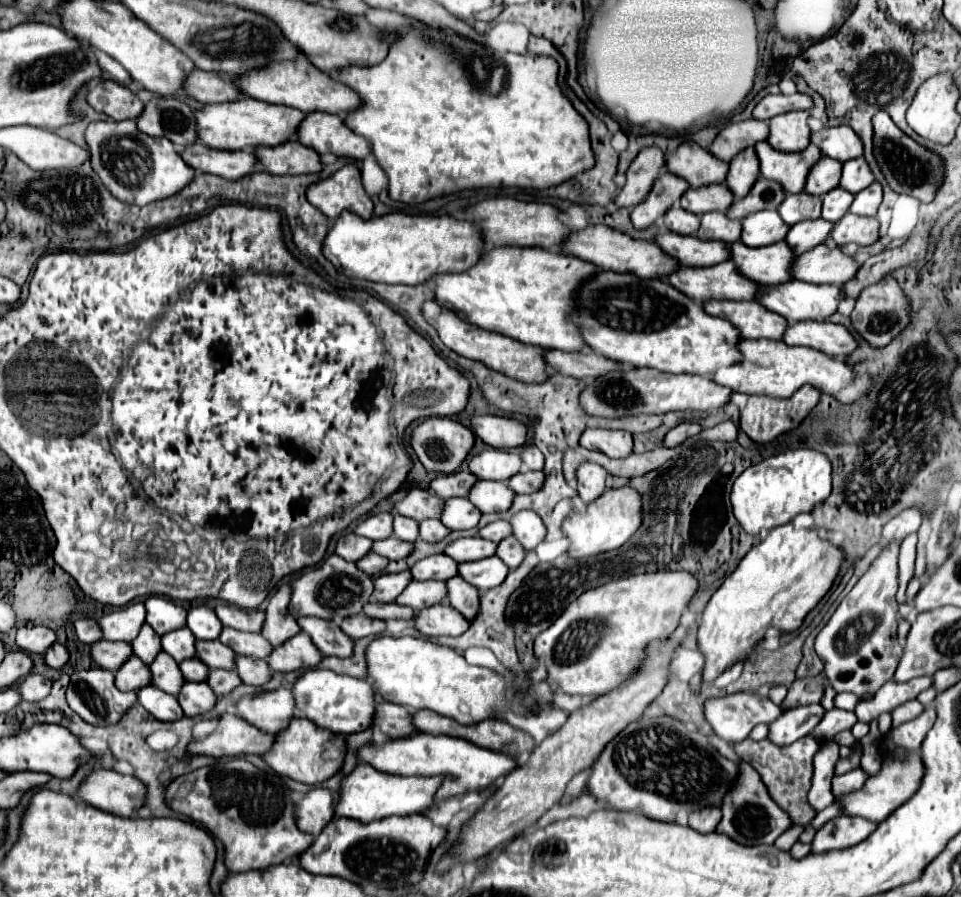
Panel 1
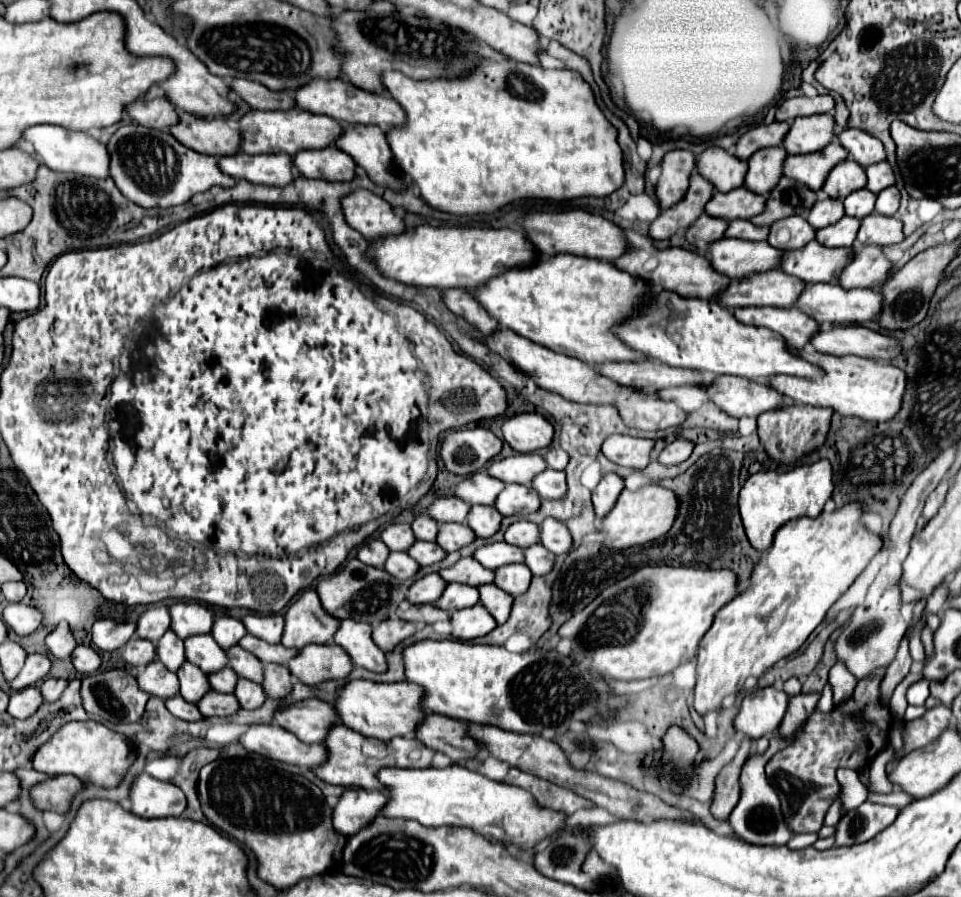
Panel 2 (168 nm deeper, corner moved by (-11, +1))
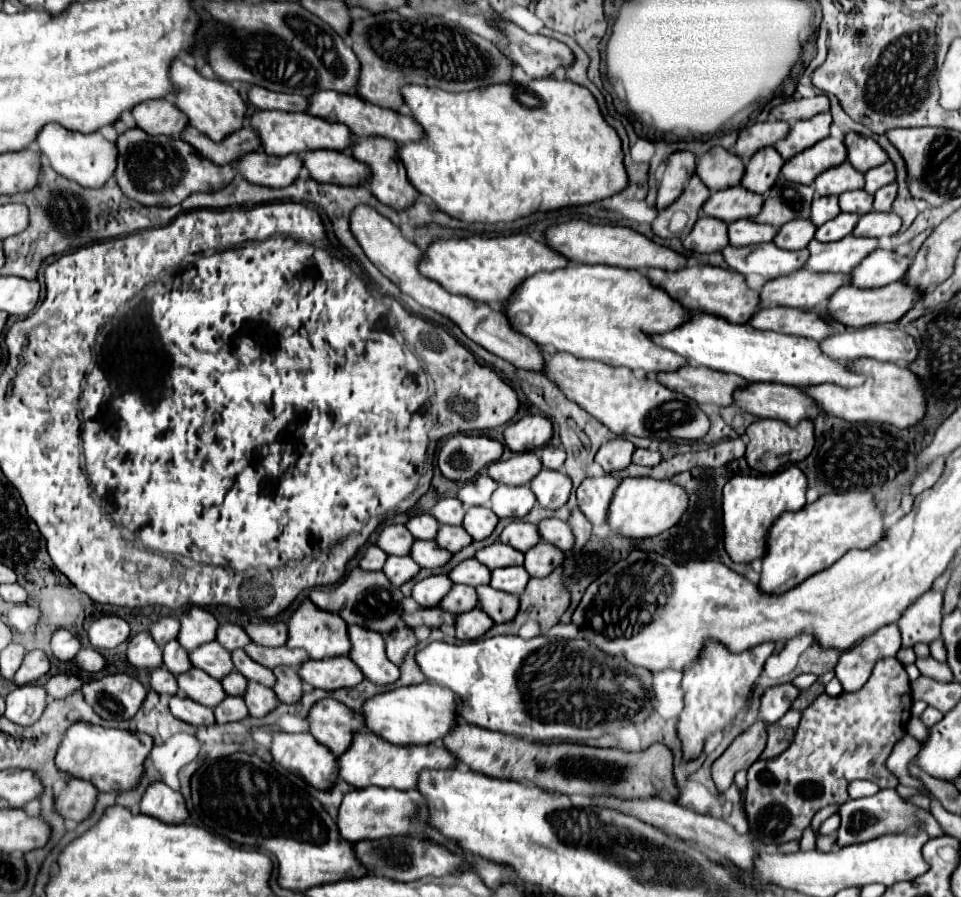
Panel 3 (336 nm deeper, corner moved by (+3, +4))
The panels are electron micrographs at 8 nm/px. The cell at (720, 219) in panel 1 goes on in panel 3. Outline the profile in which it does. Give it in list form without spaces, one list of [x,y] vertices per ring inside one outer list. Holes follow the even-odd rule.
[[[740,219],[728,225],[730,245],[732,247],[746,247],[746,245],[760,245],[774,241],[778,229],[772,225],[760,225],[750,219]]]

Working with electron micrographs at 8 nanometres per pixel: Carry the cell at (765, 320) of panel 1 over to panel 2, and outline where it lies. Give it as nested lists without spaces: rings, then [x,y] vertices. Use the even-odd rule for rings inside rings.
[[[796,306],[790,308],[734,308],[732,314],[742,324],[752,326],[766,326],[780,336],[784,336],[786,344],[790,348],[804,348],[812,334],[820,328],[818,322],[814,322],[810,316],[802,314]]]

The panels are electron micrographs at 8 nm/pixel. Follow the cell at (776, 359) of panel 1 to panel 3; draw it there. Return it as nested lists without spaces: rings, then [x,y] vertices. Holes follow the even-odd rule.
[[[858,359],[850,363],[856,373],[866,375],[864,385],[846,389],[838,385],[814,385],[804,391],[812,395],[820,407],[834,417],[840,417],[844,421],[874,421],[874,423],[886,423],[886,425],[896,425],[898,429],[906,429],[922,421],[926,415],[926,397],[924,397],[924,385],[920,383],[922,379],[914,375],[908,367],[898,365],[898,363],[882,363],[874,359]]]

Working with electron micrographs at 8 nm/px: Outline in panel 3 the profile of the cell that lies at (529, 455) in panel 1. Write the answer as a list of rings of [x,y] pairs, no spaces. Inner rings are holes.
[[[546,445],[540,451],[540,459],[542,459],[542,465],[548,469],[562,469],[562,465],[566,461],[566,451],[562,447]]]

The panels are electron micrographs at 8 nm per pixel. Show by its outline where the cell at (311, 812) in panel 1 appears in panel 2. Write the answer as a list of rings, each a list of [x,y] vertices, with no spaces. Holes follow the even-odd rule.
[[[348,788],[338,804],[332,808],[332,824],[338,834],[350,836],[354,830],[360,830],[362,826],[368,826],[376,814],[378,806],[382,806],[382,792],[366,792],[362,788]]]

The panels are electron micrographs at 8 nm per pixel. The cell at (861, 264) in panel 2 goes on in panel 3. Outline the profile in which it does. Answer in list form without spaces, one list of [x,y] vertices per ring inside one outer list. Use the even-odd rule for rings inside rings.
[[[876,249],[856,271],[852,271],[852,285],[862,289],[878,289],[890,283],[904,279],[904,271],[908,271],[910,259],[900,257],[896,251]]]

